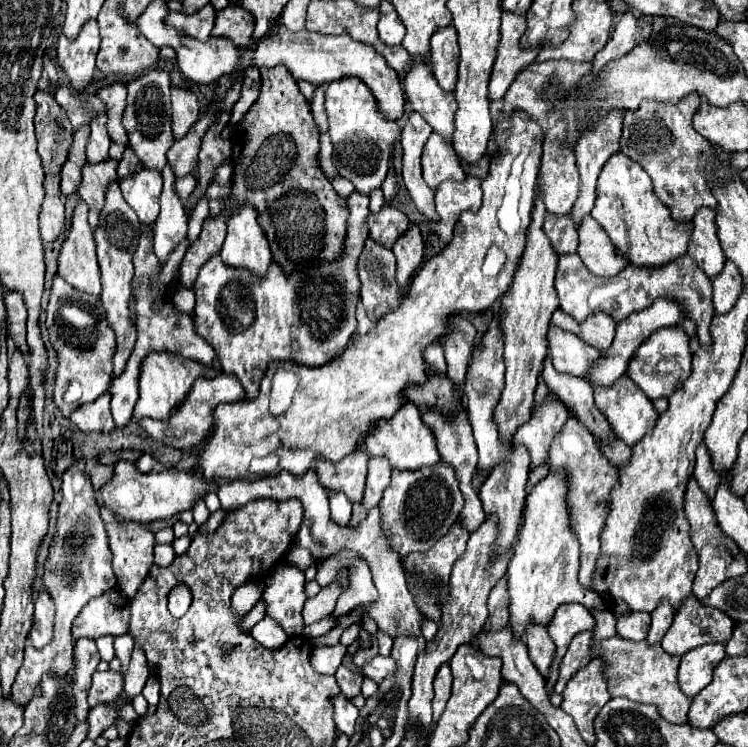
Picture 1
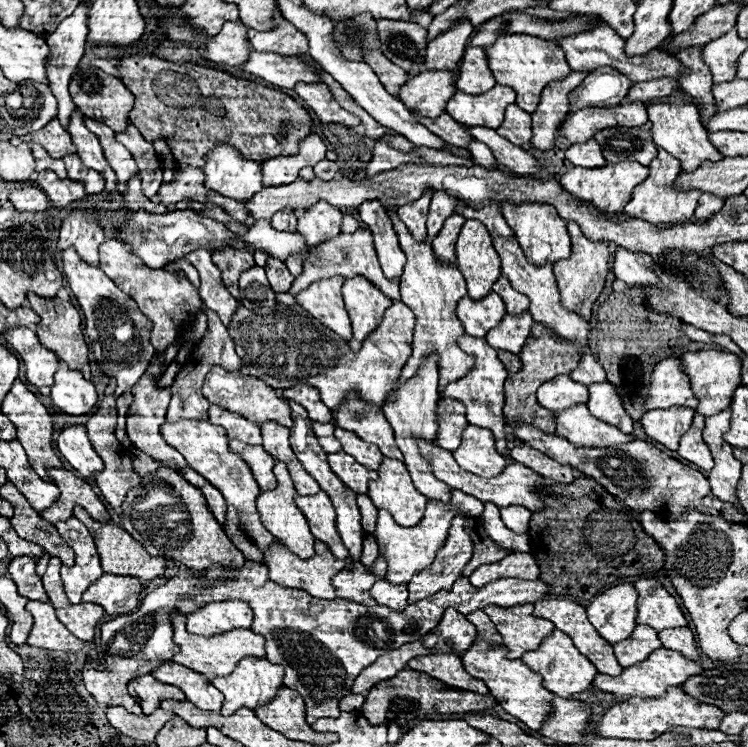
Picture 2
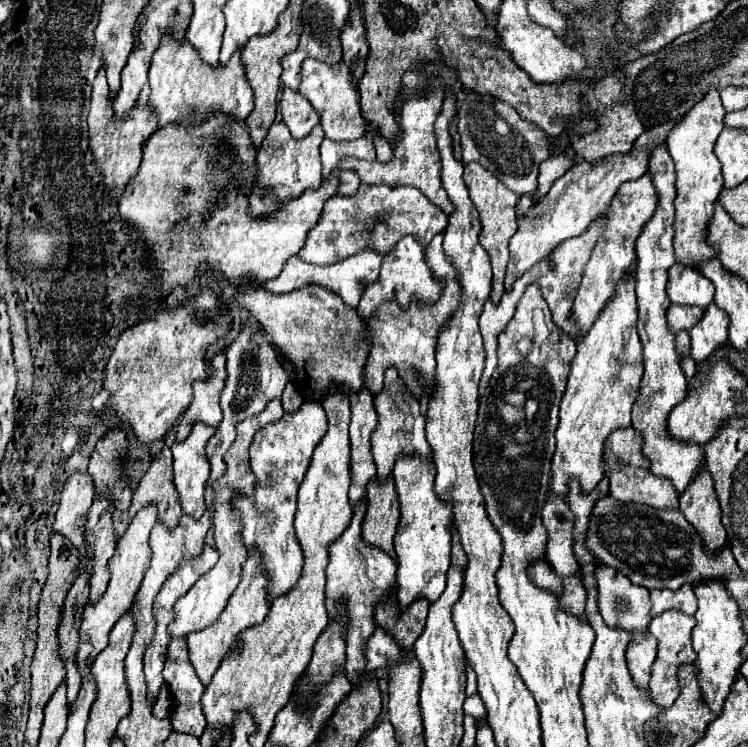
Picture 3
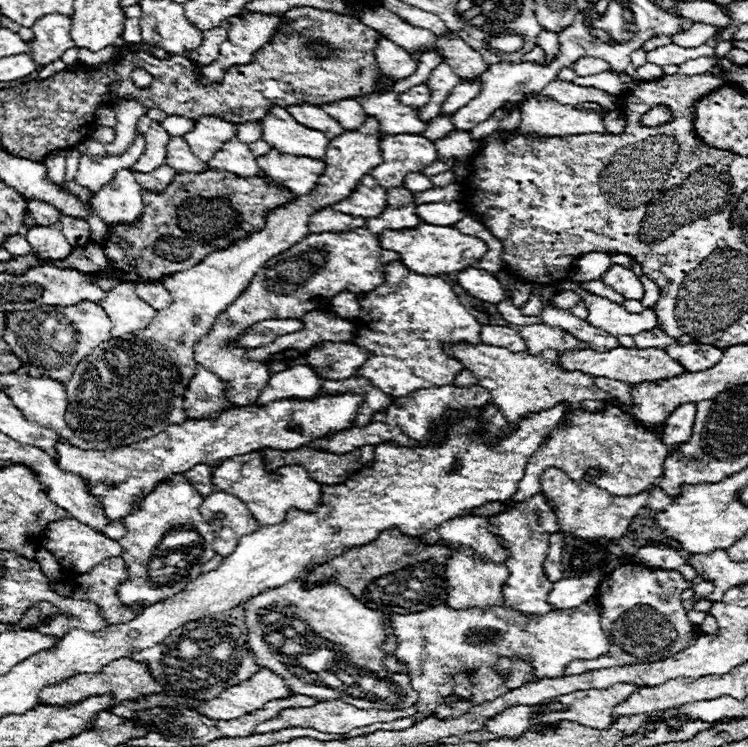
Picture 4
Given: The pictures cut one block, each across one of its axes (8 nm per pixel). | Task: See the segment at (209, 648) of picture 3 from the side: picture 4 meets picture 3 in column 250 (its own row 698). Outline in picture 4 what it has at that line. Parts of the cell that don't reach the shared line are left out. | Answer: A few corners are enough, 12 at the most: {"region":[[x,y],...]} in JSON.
{"region":[[618,684],[610,690],[582,690],[554,698],[568,710],[540,712],[532,724],[570,720],[606,730],[614,706],[638,686]]}

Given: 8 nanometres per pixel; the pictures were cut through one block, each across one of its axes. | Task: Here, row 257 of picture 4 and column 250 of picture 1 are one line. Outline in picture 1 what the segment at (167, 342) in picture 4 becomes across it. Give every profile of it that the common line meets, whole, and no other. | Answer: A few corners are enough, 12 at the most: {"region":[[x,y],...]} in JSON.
{"region":[[252,206],[228,218],[220,256],[262,278],[270,248]]}

